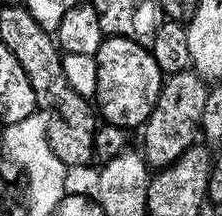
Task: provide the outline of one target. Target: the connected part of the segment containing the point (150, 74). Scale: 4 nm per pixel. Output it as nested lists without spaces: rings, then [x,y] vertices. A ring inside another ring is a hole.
[[[107,36],[94,58],[96,95],[93,100],[101,120],[105,124],[118,125],[127,131],[134,131],[145,125],[156,107],[156,99],[160,95],[164,80],[164,74],[160,67],[156,67],[156,59],[149,48],[127,37]]]

